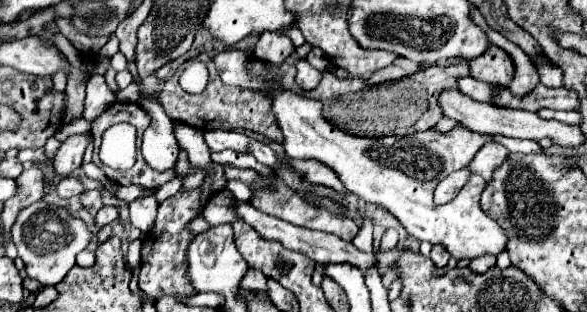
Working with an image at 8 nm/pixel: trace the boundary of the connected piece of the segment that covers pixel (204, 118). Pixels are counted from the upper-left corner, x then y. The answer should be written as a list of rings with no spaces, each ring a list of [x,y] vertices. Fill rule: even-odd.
[[[199,54],[195,60],[201,60],[209,66],[209,84],[201,94],[187,94],[179,86],[179,76],[183,72],[183,66],[175,70],[175,74],[165,80],[163,90],[159,92],[159,104],[167,112],[169,118],[179,120],[183,124],[189,124],[193,128],[199,128],[203,132],[207,130],[249,130],[257,132],[273,142],[283,142],[283,134],[277,128],[275,118],[271,116],[271,100],[265,94],[255,94],[247,88],[231,88],[219,80],[219,72],[215,70],[213,60],[207,54]]]

